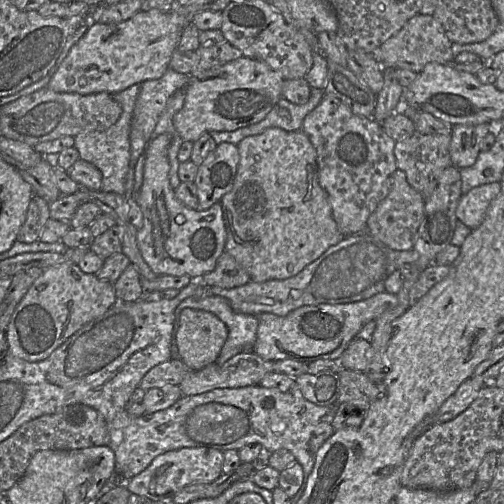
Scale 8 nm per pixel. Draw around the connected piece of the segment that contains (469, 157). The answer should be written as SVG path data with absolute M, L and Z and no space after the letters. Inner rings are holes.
M495 124L454 125L451 132L450 158L458 169L471 167L477 160L480 145Z

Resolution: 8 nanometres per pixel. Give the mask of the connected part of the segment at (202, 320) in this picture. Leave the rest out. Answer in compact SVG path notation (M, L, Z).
M183 309L174 334L177 356L192 371L216 362L228 336L226 325L214 314Z

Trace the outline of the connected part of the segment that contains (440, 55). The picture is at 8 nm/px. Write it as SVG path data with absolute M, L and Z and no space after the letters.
M417 14L403 28L373 52L384 69L406 69L419 74L428 63L451 64L454 60L452 42L442 25L432 15Z

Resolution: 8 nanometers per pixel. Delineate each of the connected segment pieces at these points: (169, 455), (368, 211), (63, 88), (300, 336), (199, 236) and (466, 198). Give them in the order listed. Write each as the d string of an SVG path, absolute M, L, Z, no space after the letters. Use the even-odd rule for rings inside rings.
M187 447L165 452L157 456L141 473L127 481L131 494L149 500L169 503L180 489L192 484L212 483L222 475L224 451L205 447Z
M324 94L318 106L304 119L301 130L308 136L317 154L318 182L327 193L332 217L341 234L356 235L367 226L367 220L391 188L391 176L397 170L395 141L373 118L357 116L334 95Z
M158 9L139 11L128 20L117 23L90 23L86 33L51 78L48 88L58 93L81 95L121 92L134 84L163 76L169 68L173 52L180 40L187 19L175 12Z
M381 292L355 303L302 306L286 316L261 313L256 316L258 327L253 352L269 361L290 359L309 363L316 360L337 360L366 323L376 320L397 303L395 294Z
M167 133L160 134L148 143L144 156L143 183L135 196L135 201L143 215L143 226L138 229L137 242L141 255L149 268L157 275L189 276L201 278L216 267L216 262L224 252L226 243L226 231L223 220L223 212L220 203L213 204L207 210L192 210L187 208L175 196L169 182L168 149L171 144L171 136ZM178 214L185 217L182 224L176 224Z
M500 182L483 184L463 194L456 208L456 217L471 230L483 222L491 202L501 190Z

